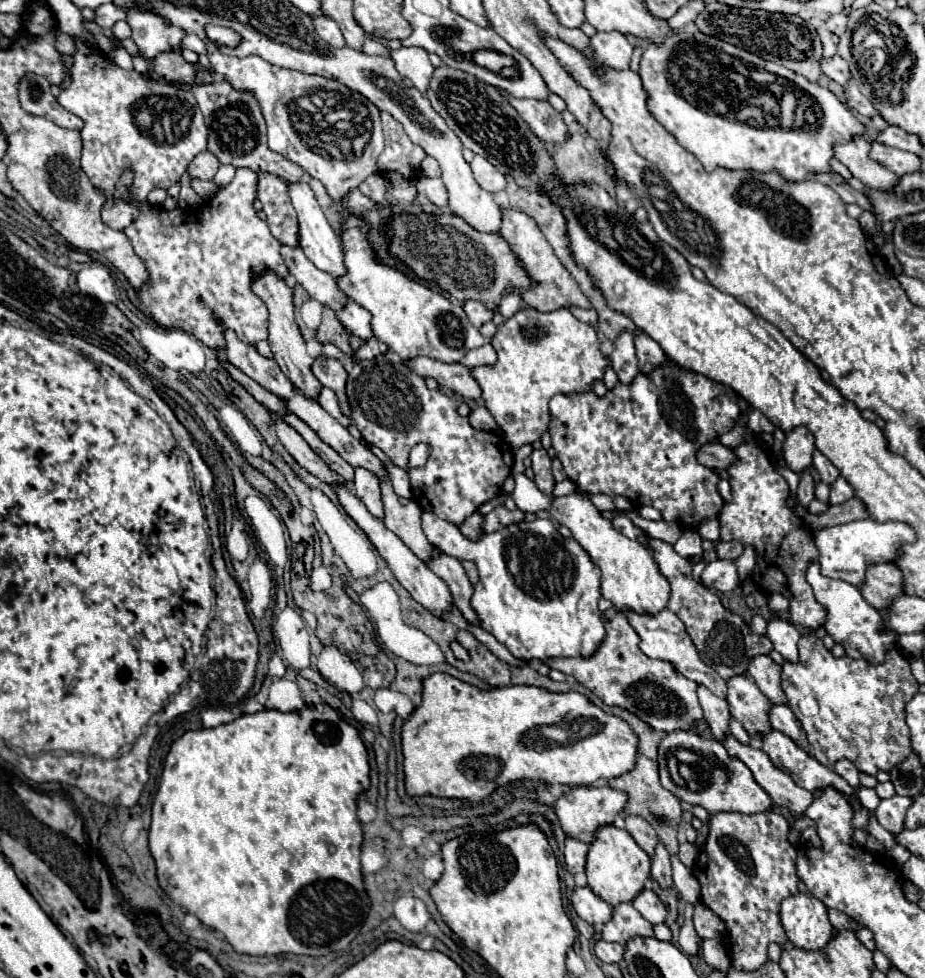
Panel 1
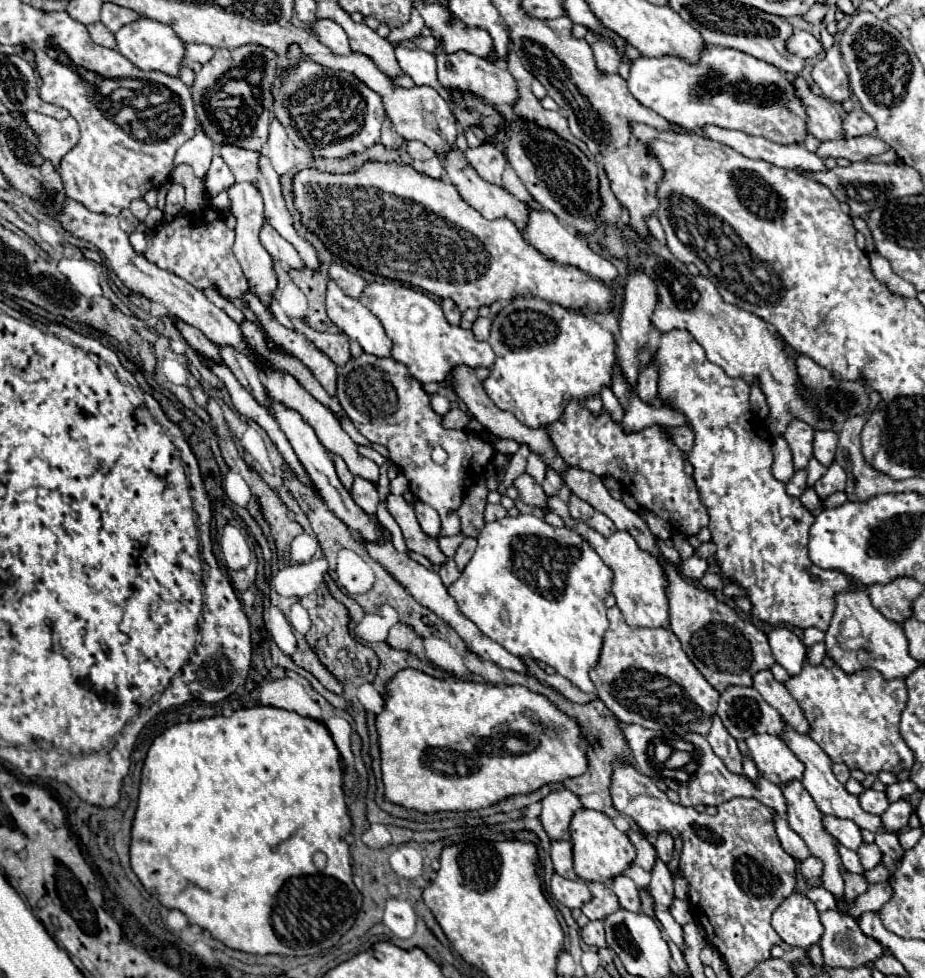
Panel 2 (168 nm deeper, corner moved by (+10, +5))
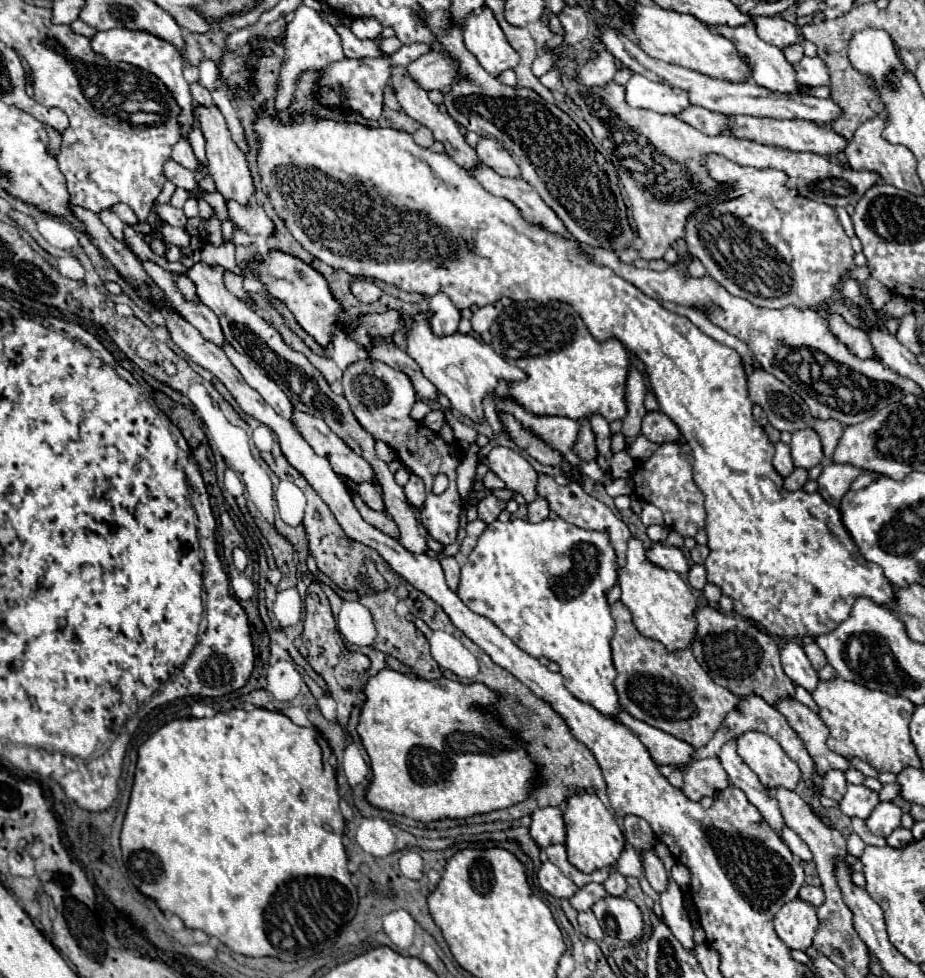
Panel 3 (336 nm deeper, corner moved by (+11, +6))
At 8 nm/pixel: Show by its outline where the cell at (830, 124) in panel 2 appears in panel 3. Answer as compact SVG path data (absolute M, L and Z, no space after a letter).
M718 26L714 30L722 36L726 36L738 48L738 54L742 56L742 60L750 60L750 76L758 86L770 88L772 92L782 92L782 94L788 94L788 96L792 96L792 94L794 96L810 96L810 86L802 84L794 76L794 68L792 68L790 62L786 62L782 50L772 46L772 44L766 44L764 40L758 40L758 34L754 32L752 26L738 26L738 28Z

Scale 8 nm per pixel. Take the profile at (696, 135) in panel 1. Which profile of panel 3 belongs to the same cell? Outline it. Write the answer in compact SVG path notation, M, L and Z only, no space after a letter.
M632 74L632 78L626 84L626 102L634 108L648 108L658 114L672 114L672 116L692 106L688 92L682 92L680 88L668 84L646 80L644 76L638 74Z

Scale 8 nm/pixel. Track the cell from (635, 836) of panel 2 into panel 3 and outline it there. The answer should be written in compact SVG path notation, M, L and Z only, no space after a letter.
M654 850L642 852L642 866L644 866L644 874L646 874L650 886L656 892L664 892L666 890L666 882L668 882L668 872L664 870L664 864L658 860Z

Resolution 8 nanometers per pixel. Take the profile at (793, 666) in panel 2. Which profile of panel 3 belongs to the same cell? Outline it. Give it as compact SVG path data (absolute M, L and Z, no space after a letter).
M786 642L780 648L780 662L782 662L782 670L784 674L798 686L806 688L808 692L812 692L818 684L818 672L810 666L810 660L806 658L802 644L798 642Z

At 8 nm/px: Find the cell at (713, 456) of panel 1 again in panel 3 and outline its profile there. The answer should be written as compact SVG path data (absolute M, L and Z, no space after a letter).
M660 410L648 412L646 418L642 420L642 434L656 444L662 442L678 442L680 440L680 430L678 426Z

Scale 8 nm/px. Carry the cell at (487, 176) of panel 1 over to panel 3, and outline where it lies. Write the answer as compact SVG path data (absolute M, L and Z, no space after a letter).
M480 138L476 146L476 154L482 164L486 164L488 168L494 168L494 172L498 172L500 176L510 176L510 178L520 176L520 170L512 160L512 156L496 140Z

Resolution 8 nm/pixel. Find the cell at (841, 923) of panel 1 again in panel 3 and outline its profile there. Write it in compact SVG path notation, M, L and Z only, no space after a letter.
M802 886L800 888L800 892L798 892L798 898L800 900L806 900L806 902L810 902L812 906L822 906L824 904L824 892L822 892L822 888L816 888L816 886Z

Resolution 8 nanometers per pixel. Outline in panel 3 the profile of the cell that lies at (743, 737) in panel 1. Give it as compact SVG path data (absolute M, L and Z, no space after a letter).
M784 826L782 828L782 840L786 842L786 846L790 848L790 852L796 856L796 858L800 858L800 860L812 860L813 855L810 852L810 848L808 848L808 844L794 832L794 830L790 830L788 826Z

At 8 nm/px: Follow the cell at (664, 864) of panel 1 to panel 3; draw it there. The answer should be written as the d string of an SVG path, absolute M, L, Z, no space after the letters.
M668 878L666 892L660 894L660 904L662 904L662 912L664 912L664 922L668 924L668 928L676 936L676 940L684 948L694 948L694 942L692 942L692 926L690 926L688 914L684 912L682 892L680 892L678 884L672 878Z

